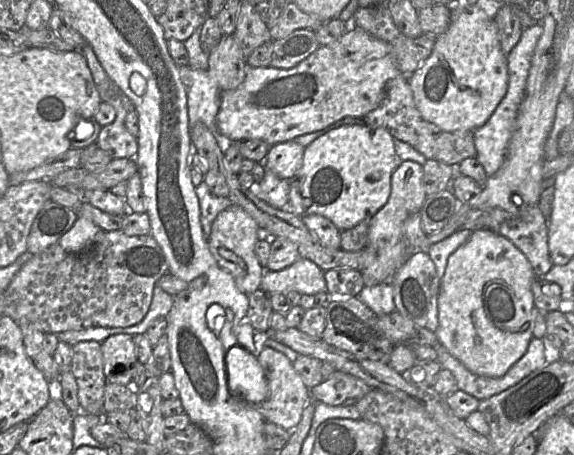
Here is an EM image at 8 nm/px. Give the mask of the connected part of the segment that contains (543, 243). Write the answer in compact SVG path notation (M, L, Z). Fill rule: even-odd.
M538 204L521 206L517 213L494 208L489 214L489 227L484 229L509 239L526 256L536 276L551 269L547 220Z

